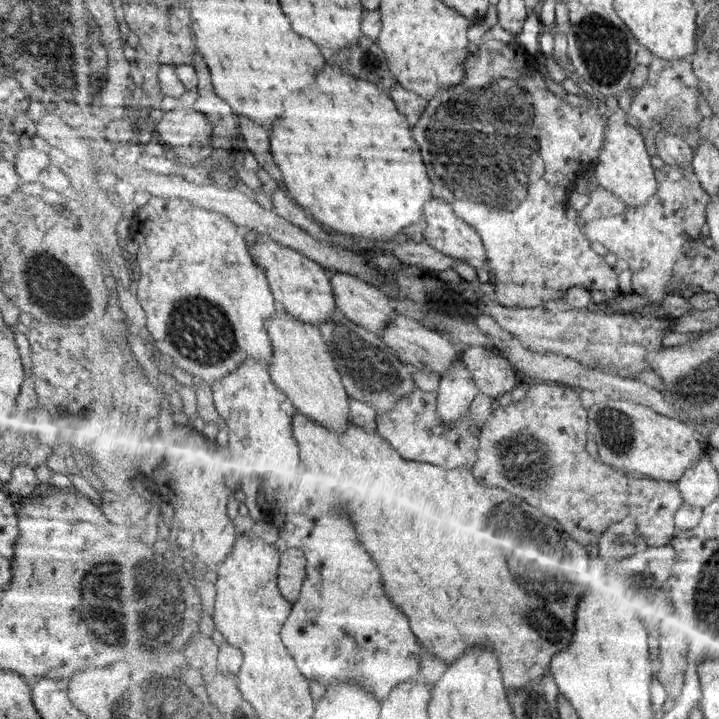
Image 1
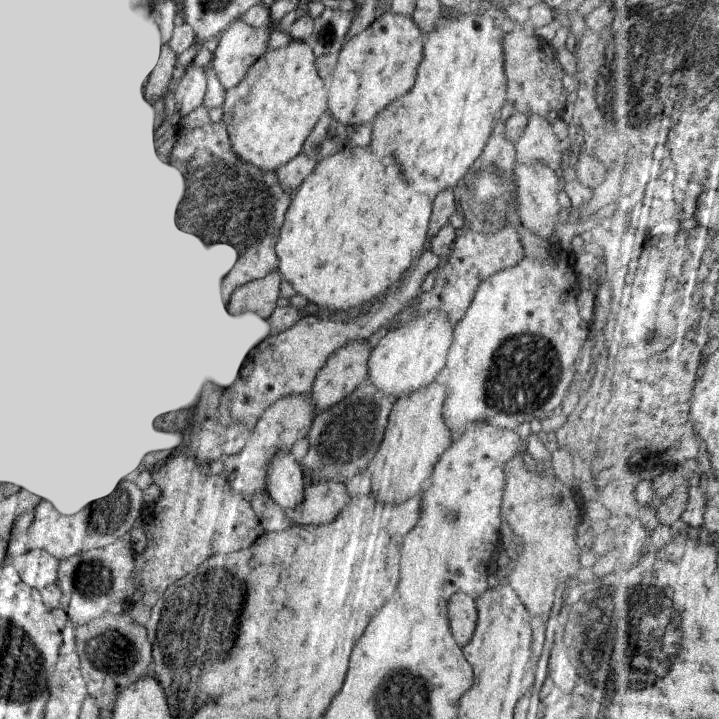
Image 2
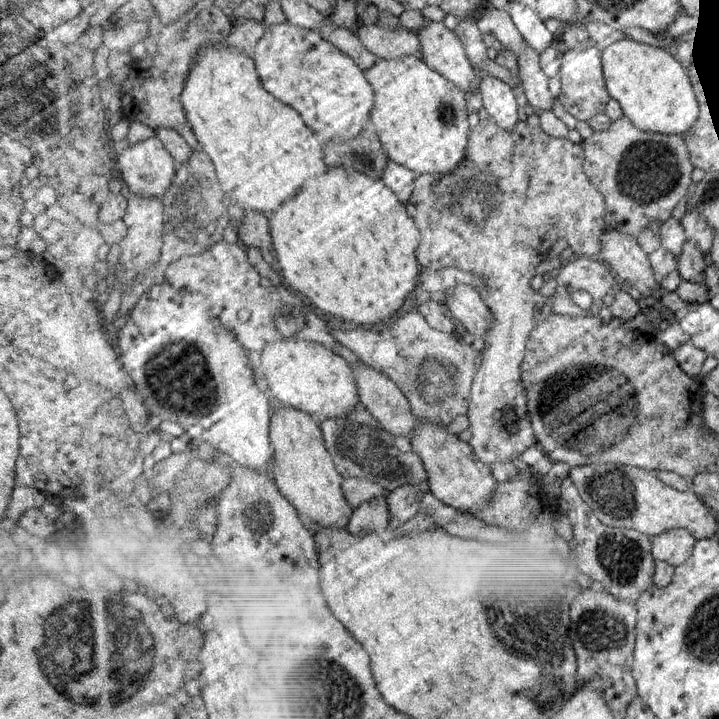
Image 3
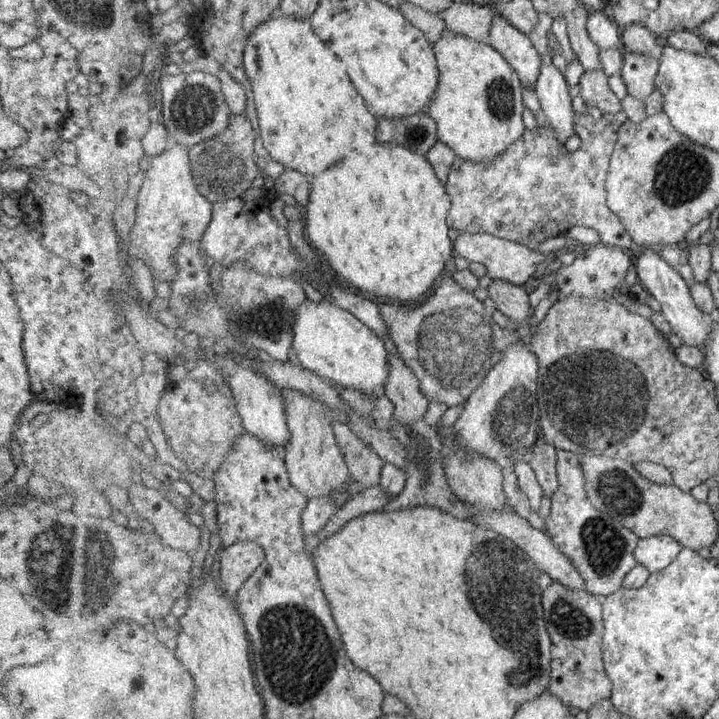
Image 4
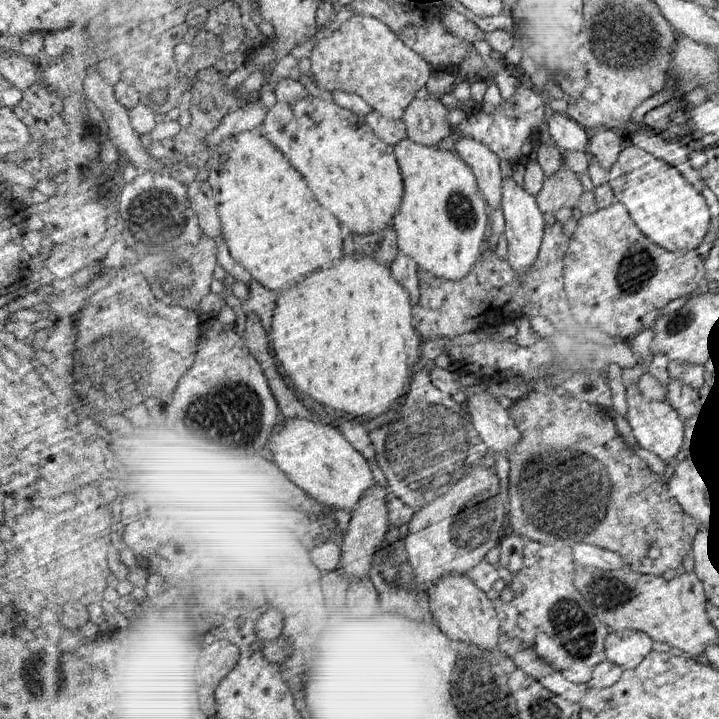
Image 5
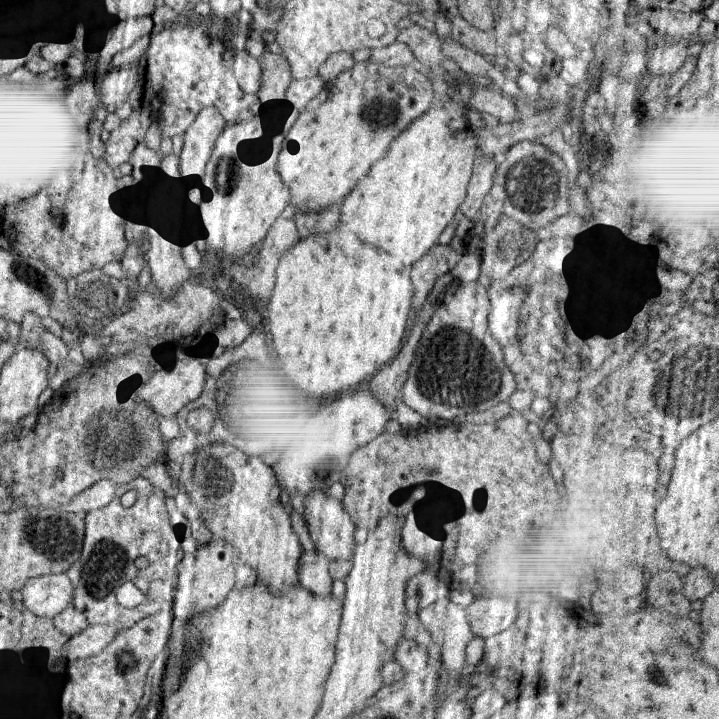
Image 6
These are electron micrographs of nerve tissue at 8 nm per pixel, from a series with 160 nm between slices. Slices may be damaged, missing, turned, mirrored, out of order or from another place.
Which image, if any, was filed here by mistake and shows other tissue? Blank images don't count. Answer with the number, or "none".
none

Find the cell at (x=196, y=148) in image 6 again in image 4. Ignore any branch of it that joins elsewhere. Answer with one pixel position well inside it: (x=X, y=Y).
(x=515, y=46)

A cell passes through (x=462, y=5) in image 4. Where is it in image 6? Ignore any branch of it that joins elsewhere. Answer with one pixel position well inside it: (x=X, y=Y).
(x=274, y=75)

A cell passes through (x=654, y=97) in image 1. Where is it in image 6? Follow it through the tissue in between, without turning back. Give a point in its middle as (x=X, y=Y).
(x=74, y=223)

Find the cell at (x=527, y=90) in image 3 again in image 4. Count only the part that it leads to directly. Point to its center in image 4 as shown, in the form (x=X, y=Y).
(x=595, y=90)

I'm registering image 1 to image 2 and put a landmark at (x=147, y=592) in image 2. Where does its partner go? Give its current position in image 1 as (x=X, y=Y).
(x=585, y=526)

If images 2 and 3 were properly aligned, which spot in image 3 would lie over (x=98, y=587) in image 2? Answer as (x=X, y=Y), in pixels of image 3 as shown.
(x=619, y=563)

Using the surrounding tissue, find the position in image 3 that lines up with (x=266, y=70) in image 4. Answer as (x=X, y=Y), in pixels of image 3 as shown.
(x=217, y=132)

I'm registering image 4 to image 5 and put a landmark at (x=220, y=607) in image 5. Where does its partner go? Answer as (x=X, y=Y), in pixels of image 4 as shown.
(x=249, y=506)

